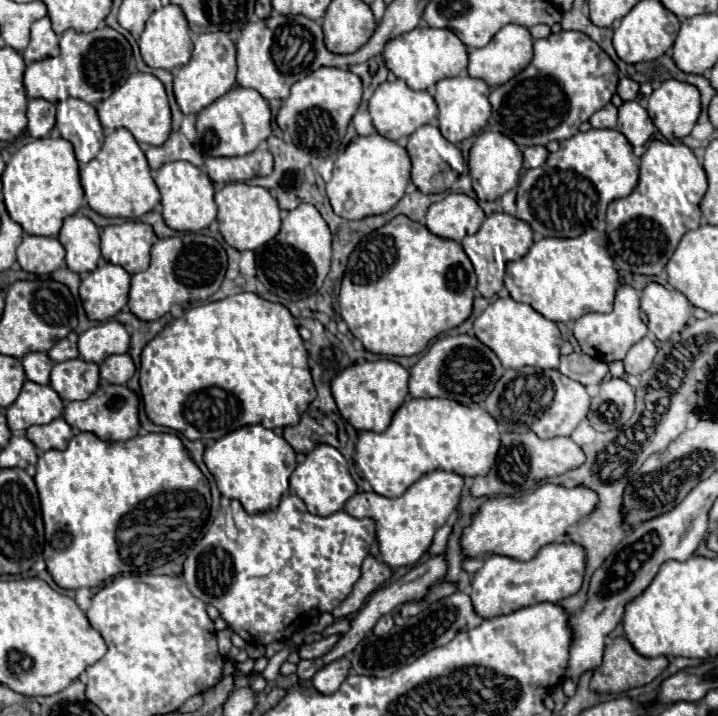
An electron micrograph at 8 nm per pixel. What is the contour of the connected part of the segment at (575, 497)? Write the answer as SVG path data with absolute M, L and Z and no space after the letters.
M544 483L534 493L522 497L488 499L474 515L472 525L462 535L464 555L476 557L478 553L498 553L518 561L530 561L544 545L554 543L566 535L570 525L582 517L588 517L596 505L598 495L590 487L578 485L568 489L554 483Z

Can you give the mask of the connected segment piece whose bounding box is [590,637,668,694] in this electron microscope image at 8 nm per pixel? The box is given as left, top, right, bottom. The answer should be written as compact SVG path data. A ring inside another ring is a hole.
M616 637L614 641L610 641L604 649L604 659L602 665L596 667L590 680L590 689L596 693L616 693L622 694L632 687L642 687L656 679L668 665L666 657L654 657L648 659L640 653L636 653L636 649L630 645L630 641L626 637Z

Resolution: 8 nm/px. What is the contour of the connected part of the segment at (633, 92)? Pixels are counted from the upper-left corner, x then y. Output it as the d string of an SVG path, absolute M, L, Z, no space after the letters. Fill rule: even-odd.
M620 75L620 81L618 81L618 91L616 91L616 93L620 95L620 99L622 99L622 101L636 99L636 95L638 95L638 83L636 83L636 81L632 81L630 77Z

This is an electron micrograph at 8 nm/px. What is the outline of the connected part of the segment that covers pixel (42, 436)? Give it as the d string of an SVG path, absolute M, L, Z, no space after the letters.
M54 419L52 423L46 425L32 425L26 431L26 437L40 449L40 451L48 451L48 449L58 449L64 451L68 447L68 441L72 439L74 431L72 427L62 419Z

